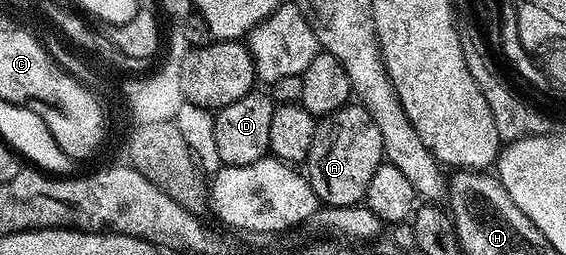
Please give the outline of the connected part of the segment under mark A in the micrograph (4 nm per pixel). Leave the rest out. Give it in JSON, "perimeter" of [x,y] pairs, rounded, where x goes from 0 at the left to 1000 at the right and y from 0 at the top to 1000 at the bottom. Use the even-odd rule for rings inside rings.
{"perimeter":[[[636,404],[608,412],[565,463],[542,635],[542,690],[562,792],[592,812],[640,800],[648,718],[655,718],[655,686],[677,643],[678,608],[677,529],[670,529],[663,467]]]}

